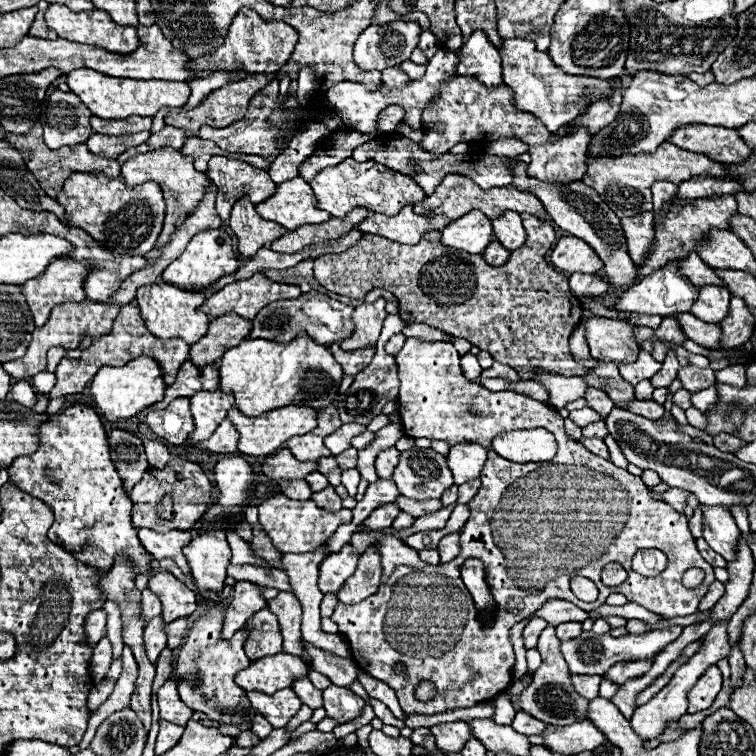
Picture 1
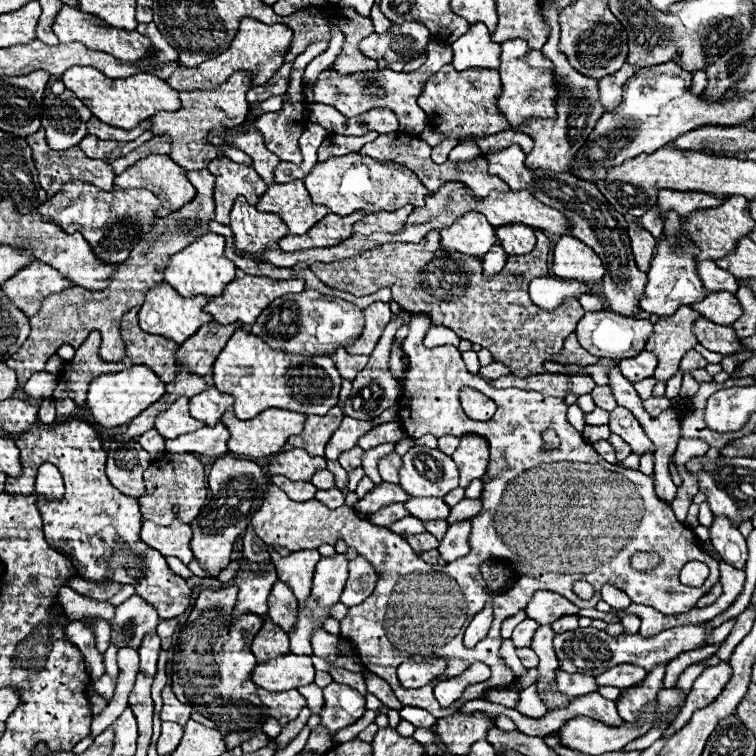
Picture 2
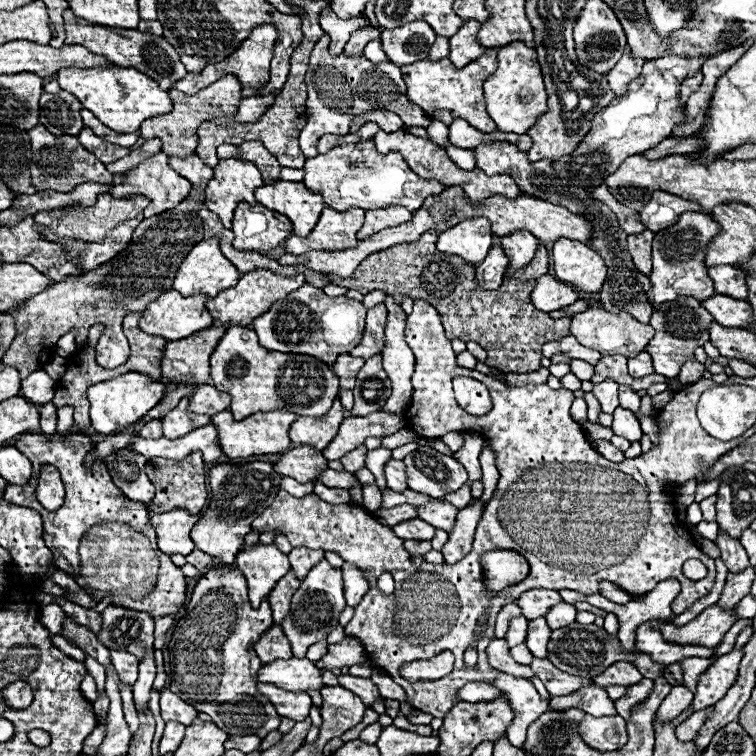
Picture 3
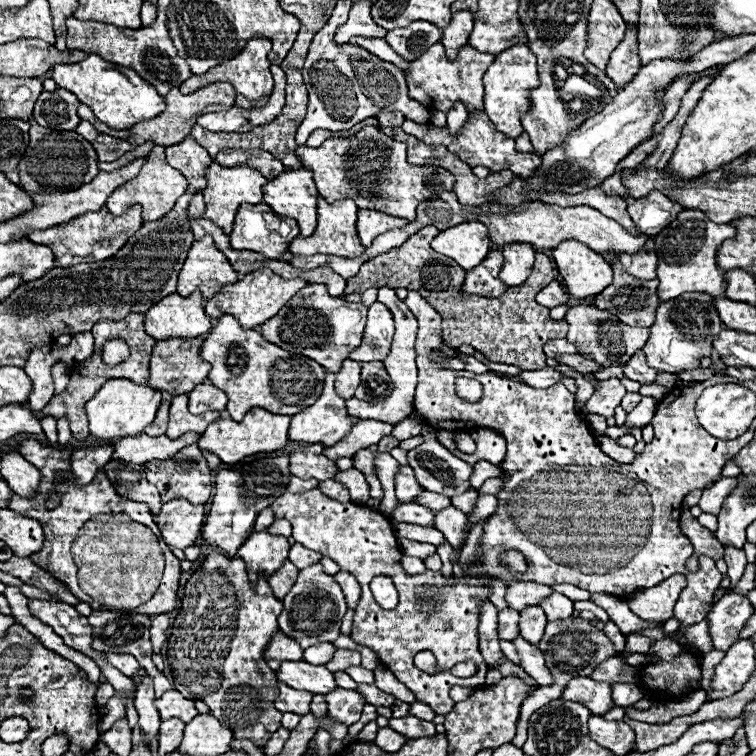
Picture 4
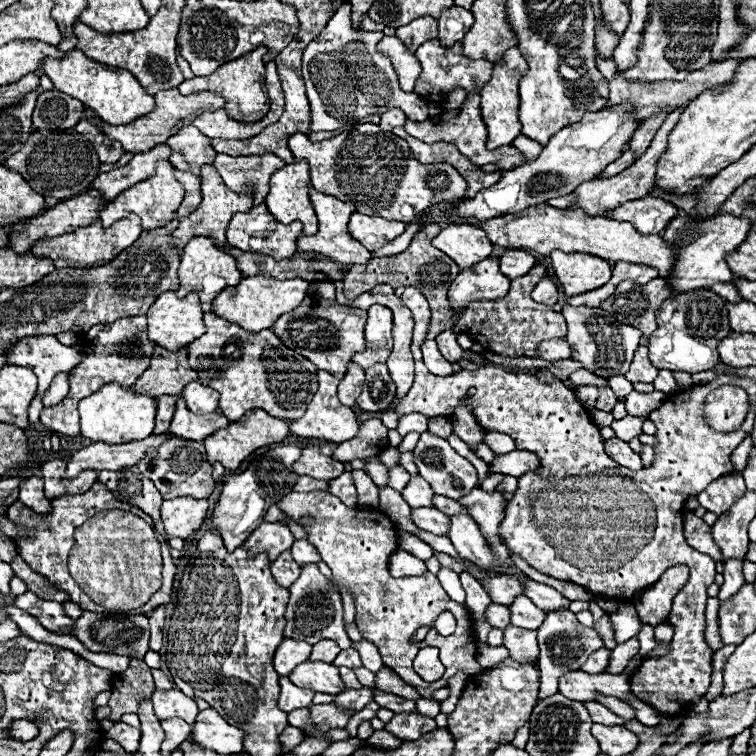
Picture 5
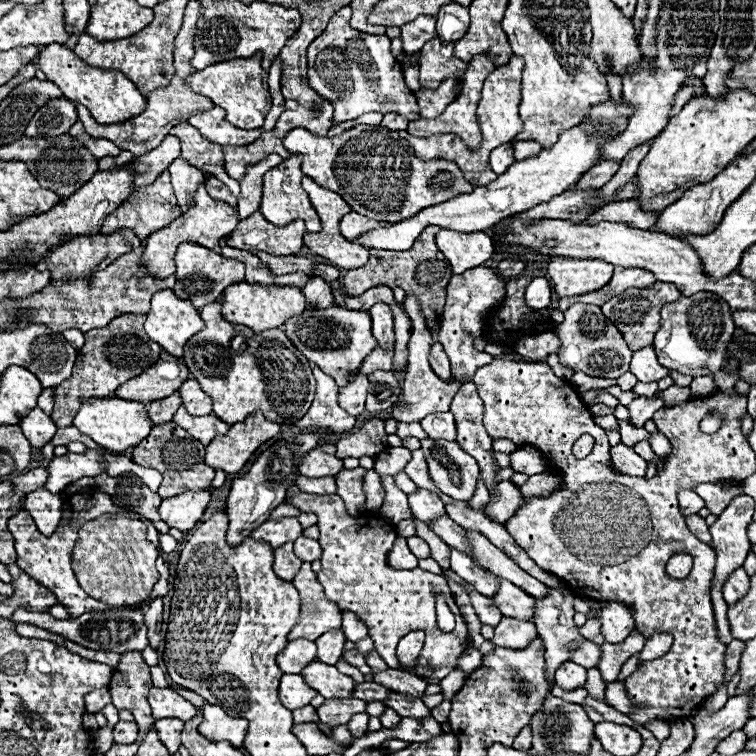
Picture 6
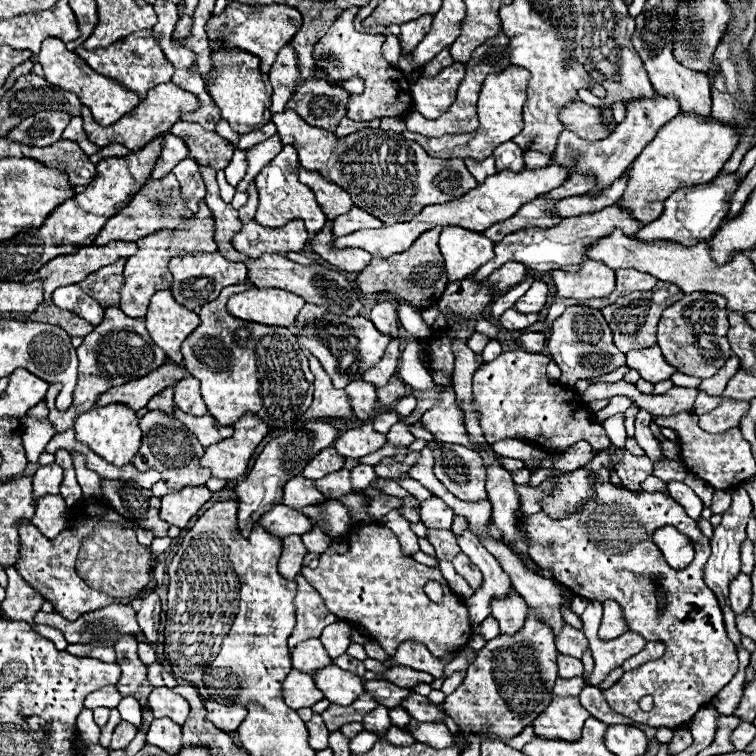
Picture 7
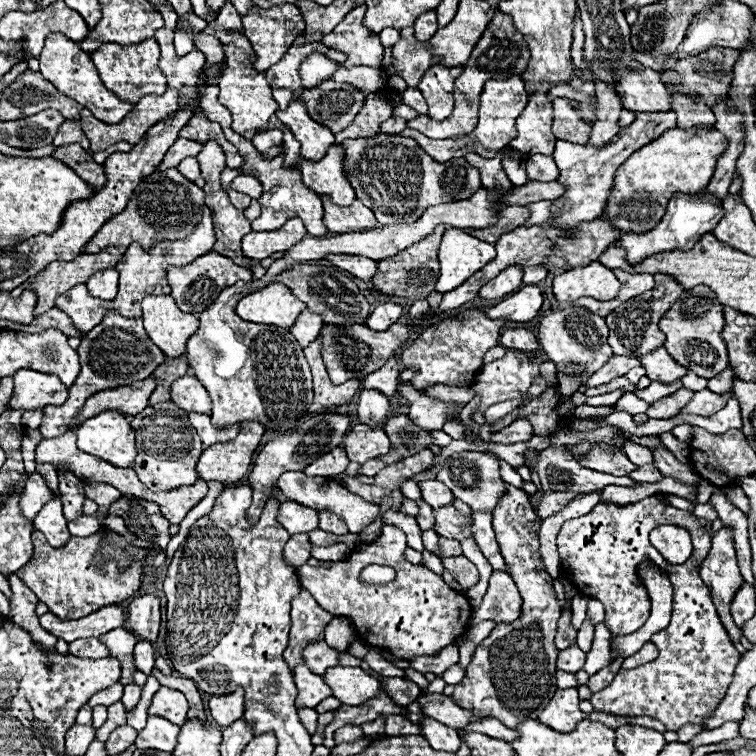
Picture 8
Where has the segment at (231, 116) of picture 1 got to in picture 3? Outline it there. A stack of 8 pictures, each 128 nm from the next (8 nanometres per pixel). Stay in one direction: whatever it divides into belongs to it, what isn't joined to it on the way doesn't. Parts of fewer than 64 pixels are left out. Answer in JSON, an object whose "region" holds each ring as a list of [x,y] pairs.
{"region":[[[226,74],[226,76],[222,76],[220,80],[216,80],[214,84],[210,84],[208,88],[200,90],[194,96],[186,96],[186,94],[178,92],[176,88],[172,88],[170,98],[172,98],[172,112],[144,120],[142,126],[140,126],[140,138],[144,138],[144,140],[160,138],[162,140],[162,150],[168,156],[186,158],[188,154],[192,154],[196,150],[196,130],[198,130],[198,126],[212,116],[224,116],[224,114],[232,116],[232,114],[236,114],[238,104],[242,100],[242,94],[240,94],[240,82],[232,74]]]}

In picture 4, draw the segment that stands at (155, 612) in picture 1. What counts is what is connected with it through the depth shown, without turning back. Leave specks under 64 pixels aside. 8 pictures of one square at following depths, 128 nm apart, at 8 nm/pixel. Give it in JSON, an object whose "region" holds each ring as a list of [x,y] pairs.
{"region":[[[98,610],[88,616],[88,622],[92,626],[92,648],[98,652],[114,652],[114,654],[132,654],[140,666],[146,668],[148,676],[152,676],[155,698],[159,698],[172,688],[170,680],[152,664],[152,644],[150,644],[150,618],[132,614],[132,612],[110,612],[110,610]]]}

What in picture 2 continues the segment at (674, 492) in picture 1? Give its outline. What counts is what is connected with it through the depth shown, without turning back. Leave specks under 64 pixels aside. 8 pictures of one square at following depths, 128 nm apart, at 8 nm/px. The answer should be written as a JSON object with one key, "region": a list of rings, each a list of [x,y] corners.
{"region":[[[680,468],[680,476],[682,476],[682,486],[678,488],[678,494],[676,494],[676,498],[674,498],[674,502],[670,506],[672,506],[674,514],[676,514],[676,518],[680,522],[684,522],[688,506],[692,504],[692,496],[700,490],[700,486],[698,486],[696,476],[688,474],[684,468]]]}

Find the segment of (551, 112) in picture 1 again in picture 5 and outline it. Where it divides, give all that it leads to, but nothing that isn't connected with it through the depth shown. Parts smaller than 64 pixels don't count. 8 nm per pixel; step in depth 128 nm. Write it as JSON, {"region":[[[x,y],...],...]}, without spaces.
{"region":[[[514,46],[494,64],[492,78],[482,88],[482,118],[488,128],[488,150],[496,150],[504,144],[512,144],[520,134],[522,124],[518,120],[518,80],[526,74],[528,64],[520,50]]]}

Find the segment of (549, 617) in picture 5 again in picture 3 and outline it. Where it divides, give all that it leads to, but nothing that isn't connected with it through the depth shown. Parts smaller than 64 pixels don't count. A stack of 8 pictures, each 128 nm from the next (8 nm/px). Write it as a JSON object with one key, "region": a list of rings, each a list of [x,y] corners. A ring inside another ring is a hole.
{"region":[[[572,622],[570,626],[552,630],[550,642],[548,642],[548,660],[562,672],[570,672],[580,678],[594,678],[596,674],[604,672],[606,666],[612,666],[614,662],[632,662],[638,666],[638,670],[644,674],[644,678],[658,678],[662,676],[664,666],[658,662],[652,662],[644,652],[638,650],[638,654],[628,654],[620,644],[618,638],[604,632],[604,628],[598,628],[596,624],[580,624]],[[499,672],[493,685],[504,692],[508,698],[512,698],[512,710],[516,710],[516,722],[508,728],[508,740],[514,746],[522,746],[526,738],[528,726],[548,710],[548,702],[540,698],[537,690],[530,680],[516,678],[512,675]]]}

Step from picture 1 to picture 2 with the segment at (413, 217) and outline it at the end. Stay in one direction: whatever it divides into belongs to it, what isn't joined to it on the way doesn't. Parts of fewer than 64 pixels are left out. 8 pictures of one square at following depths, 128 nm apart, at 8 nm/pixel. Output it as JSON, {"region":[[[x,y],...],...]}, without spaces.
{"region":[[[402,206],[396,212],[372,212],[364,216],[360,222],[354,226],[354,234],[374,234],[374,232],[400,232],[406,224],[408,214],[412,212],[412,206]]]}

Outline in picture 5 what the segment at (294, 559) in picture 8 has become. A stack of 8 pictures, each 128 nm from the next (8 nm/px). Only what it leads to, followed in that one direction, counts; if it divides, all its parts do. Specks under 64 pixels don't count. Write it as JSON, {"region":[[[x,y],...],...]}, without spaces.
{"region":[[[284,550],[284,554],[280,554],[274,562],[272,562],[272,576],[276,578],[276,582],[284,588],[290,588],[292,582],[296,582],[296,578],[300,576],[300,566],[294,562],[290,550]]]}

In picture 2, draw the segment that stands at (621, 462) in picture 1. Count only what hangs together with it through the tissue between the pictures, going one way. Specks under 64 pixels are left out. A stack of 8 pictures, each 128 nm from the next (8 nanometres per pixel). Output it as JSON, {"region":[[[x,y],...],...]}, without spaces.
{"region":[[[612,434],[612,438],[608,440],[612,446],[614,446],[614,450],[616,450],[616,456],[620,458],[620,460],[624,460],[632,450],[630,450],[630,446],[620,438],[620,436],[616,436],[616,434]]]}

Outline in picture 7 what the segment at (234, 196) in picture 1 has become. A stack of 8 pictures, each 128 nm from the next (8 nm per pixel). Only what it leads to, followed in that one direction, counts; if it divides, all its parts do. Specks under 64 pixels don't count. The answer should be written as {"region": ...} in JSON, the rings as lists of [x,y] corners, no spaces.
{"region":[[[200,202],[200,210],[192,216],[192,220],[184,222],[176,230],[162,230],[152,236],[136,240],[138,252],[126,260],[124,266],[124,286],[120,290],[120,308],[128,316],[144,316],[148,308],[148,298],[156,290],[170,290],[172,274],[168,270],[168,262],[176,256],[186,256],[192,252],[216,252],[218,246],[214,242],[214,218],[208,210],[206,202]]]}

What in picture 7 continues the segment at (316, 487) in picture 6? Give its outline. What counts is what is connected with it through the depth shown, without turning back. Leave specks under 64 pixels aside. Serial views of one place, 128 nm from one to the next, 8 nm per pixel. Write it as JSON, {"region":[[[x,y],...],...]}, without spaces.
{"region":[[[338,470],[336,474],[328,474],[320,480],[316,480],[316,486],[324,492],[326,498],[338,498],[340,494],[348,494],[352,492],[352,482],[350,482],[350,472]]]}

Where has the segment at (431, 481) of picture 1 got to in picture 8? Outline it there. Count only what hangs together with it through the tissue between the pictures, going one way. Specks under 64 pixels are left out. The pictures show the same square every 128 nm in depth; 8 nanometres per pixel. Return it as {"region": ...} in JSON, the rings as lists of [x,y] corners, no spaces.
{"region":[[[460,452],[450,456],[436,478],[440,478],[440,482],[444,482],[458,500],[470,504],[474,512],[494,512],[490,504],[500,502],[502,494],[506,492],[506,482],[500,478],[498,458],[486,452]]]}

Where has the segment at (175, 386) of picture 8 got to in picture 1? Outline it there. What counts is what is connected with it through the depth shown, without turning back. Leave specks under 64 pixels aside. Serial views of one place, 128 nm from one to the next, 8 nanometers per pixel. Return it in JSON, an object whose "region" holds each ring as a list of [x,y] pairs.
{"region":[[[200,392],[190,398],[192,402],[192,416],[194,416],[194,426],[196,430],[192,432],[192,442],[200,442],[216,430],[216,426],[226,418],[228,410],[234,408],[234,398],[232,394],[226,392]]]}

